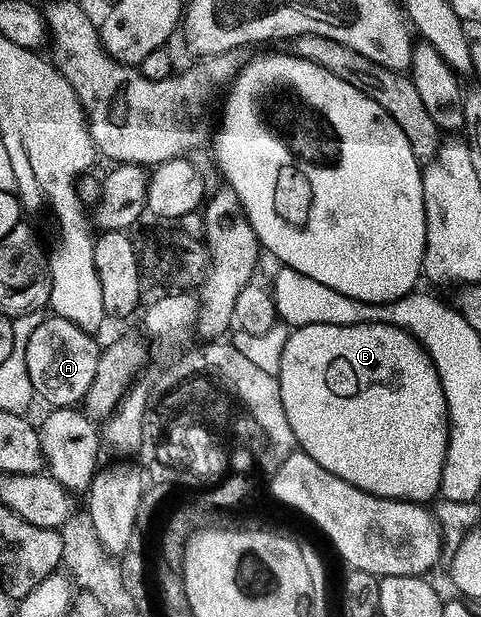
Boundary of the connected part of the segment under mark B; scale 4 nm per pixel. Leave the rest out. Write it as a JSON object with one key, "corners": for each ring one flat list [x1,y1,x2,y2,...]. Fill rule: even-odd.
{"corners":[[315,323,296,326,289,334,286,346,283,347,282,361,279,363,276,379,279,383,279,395,283,399,283,411,287,415,287,423,291,423,296,448,305,452,311,459,315,459,320,467,338,476,339,479,351,483,355,488,363,490,364,493,370,493,376,497,389,497,393,501,429,503,429,500,432,502,440,494,443,463,449,442,447,399,443,395,441,380,428,351,407,330,400,329,398,325,383,323,359,323,358,325]]}

